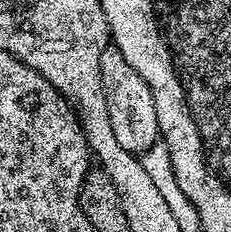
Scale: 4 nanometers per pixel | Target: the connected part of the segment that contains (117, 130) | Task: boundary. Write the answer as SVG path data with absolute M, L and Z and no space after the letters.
M113 43L106 46L104 55L100 55L100 71L102 72L102 86L104 87L104 99L108 103L108 119L112 123L112 132L120 147L124 151L135 155L141 155L159 144L160 134L158 120L156 119L156 103L152 103L152 91L140 74L120 55L120 51Z

